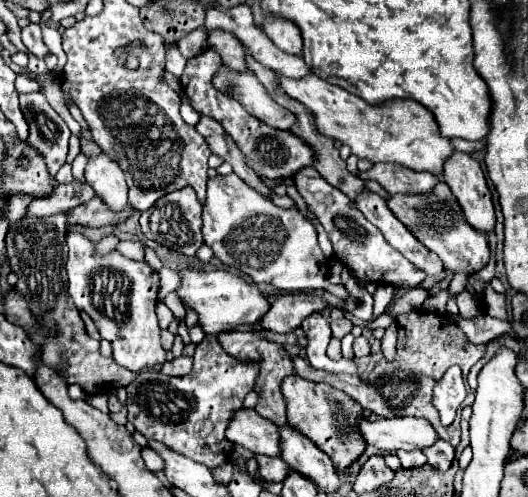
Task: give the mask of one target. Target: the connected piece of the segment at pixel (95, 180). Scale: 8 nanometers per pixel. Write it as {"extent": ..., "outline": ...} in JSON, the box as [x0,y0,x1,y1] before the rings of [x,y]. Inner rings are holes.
{"extent":[85,152,127,212],"outline":[[[105,152],[95,158],[89,158],[85,166],[85,178],[97,196],[115,212],[121,212],[127,202],[127,182],[115,160]]]}

